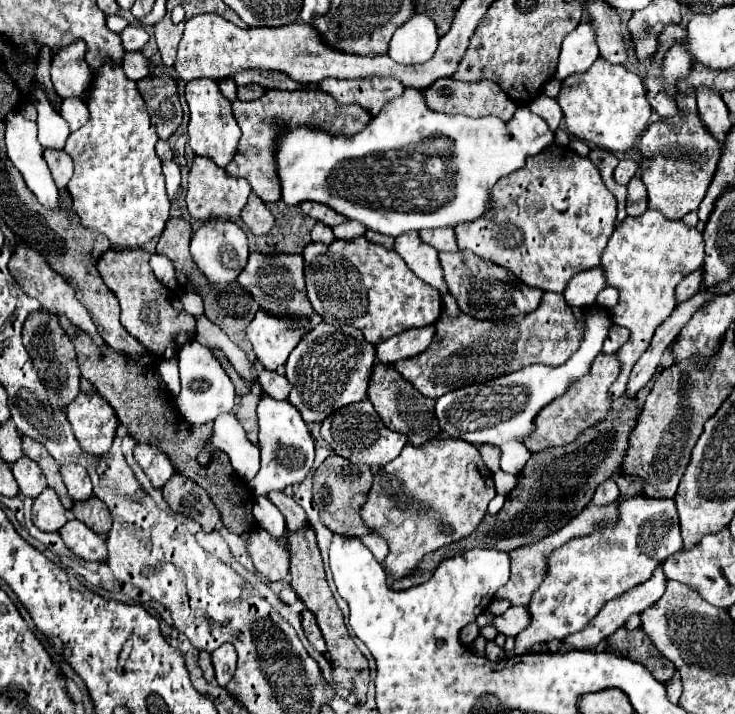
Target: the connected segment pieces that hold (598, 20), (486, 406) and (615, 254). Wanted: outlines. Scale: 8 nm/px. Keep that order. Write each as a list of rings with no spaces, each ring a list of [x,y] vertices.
[[[587,1],[587,11],[599,33],[601,57],[613,65],[627,65],[627,47],[621,35],[621,19],[605,1]]]
[[[591,305],[585,313],[585,337],[581,339],[581,347],[577,353],[567,359],[561,367],[547,367],[547,365],[529,365],[527,369],[519,369],[515,373],[497,377],[495,381],[467,385],[455,391],[445,393],[437,399],[435,413],[439,417],[441,429],[455,439],[469,441],[473,445],[497,445],[501,449],[501,469],[509,473],[521,473],[525,463],[531,457],[531,451],[521,441],[535,429],[533,419],[547,403],[561,397],[561,393],[571,385],[571,381],[583,377],[591,365],[591,361],[601,353],[603,341],[607,339],[609,329],[613,327],[611,315],[601,305]]]
[[[645,211],[639,217],[625,217],[615,227],[615,231],[613,231],[613,235],[611,235],[611,239],[609,239],[603,255],[601,255],[601,269],[603,269],[603,275],[607,279],[607,285],[609,287],[615,287],[619,291],[619,301],[611,309],[613,321],[615,321],[615,325],[627,327],[631,331],[631,339],[623,347],[623,351],[627,355],[619,355],[619,359],[623,361],[623,373],[619,375],[619,379],[609,389],[609,399],[611,401],[615,401],[617,397],[621,397],[625,393],[627,377],[629,377],[629,373],[631,373],[637,357],[649,347],[655,329],[673,313],[673,309],[675,309],[675,287],[677,287],[677,283],[683,277],[687,277],[689,273],[701,269],[703,259],[705,259],[705,249],[703,249],[703,235],[701,235],[701,231],[697,231],[695,227],[685,225],[683,221],[669,221],[659,211]]]

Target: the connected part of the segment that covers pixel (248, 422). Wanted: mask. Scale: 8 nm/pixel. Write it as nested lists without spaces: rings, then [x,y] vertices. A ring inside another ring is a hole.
[[[251,391],[249,395],[245,395],[241,399],[241,407],[235,411],[235,415],[239,417],[241,425],[245,427],[245,433],[249,437],[251,443],[257,443],[257,405],[259,405],[259,399],[261,399],[261,393],[255,393]]]

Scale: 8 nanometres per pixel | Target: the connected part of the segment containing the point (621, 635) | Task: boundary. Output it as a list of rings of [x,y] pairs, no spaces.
[[[621,627],[605,641],[605,645],[623,653],[623,657],[647,667],[651,675],[663,685],[673,679],[675,665],[671,665],[671,661],[667,661],[655,649],[655,645],[651,645],[651,641],[647,641],[647,635],[641,633],[641,629],[627,631],[625,627]]]

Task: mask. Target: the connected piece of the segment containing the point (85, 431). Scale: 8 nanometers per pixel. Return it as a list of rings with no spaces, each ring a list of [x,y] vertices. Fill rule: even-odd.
[[[79,393],[65,409],[79,445],[91,455],[109,451],[119,425],[113,407],[99,393]]]

